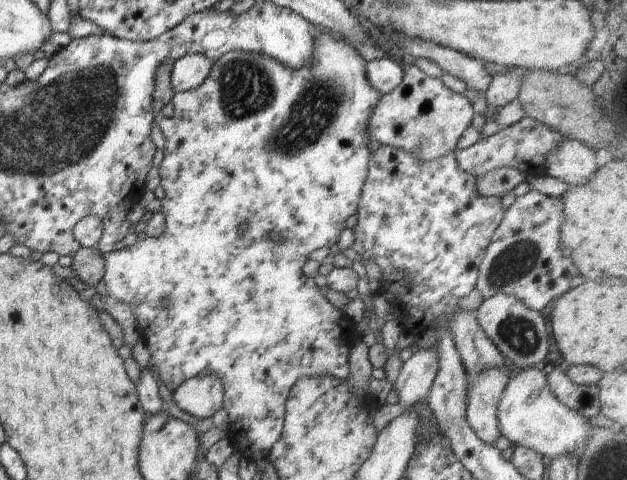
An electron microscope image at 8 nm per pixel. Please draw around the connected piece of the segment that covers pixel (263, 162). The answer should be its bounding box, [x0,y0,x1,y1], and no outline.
[102,25,380,454]

